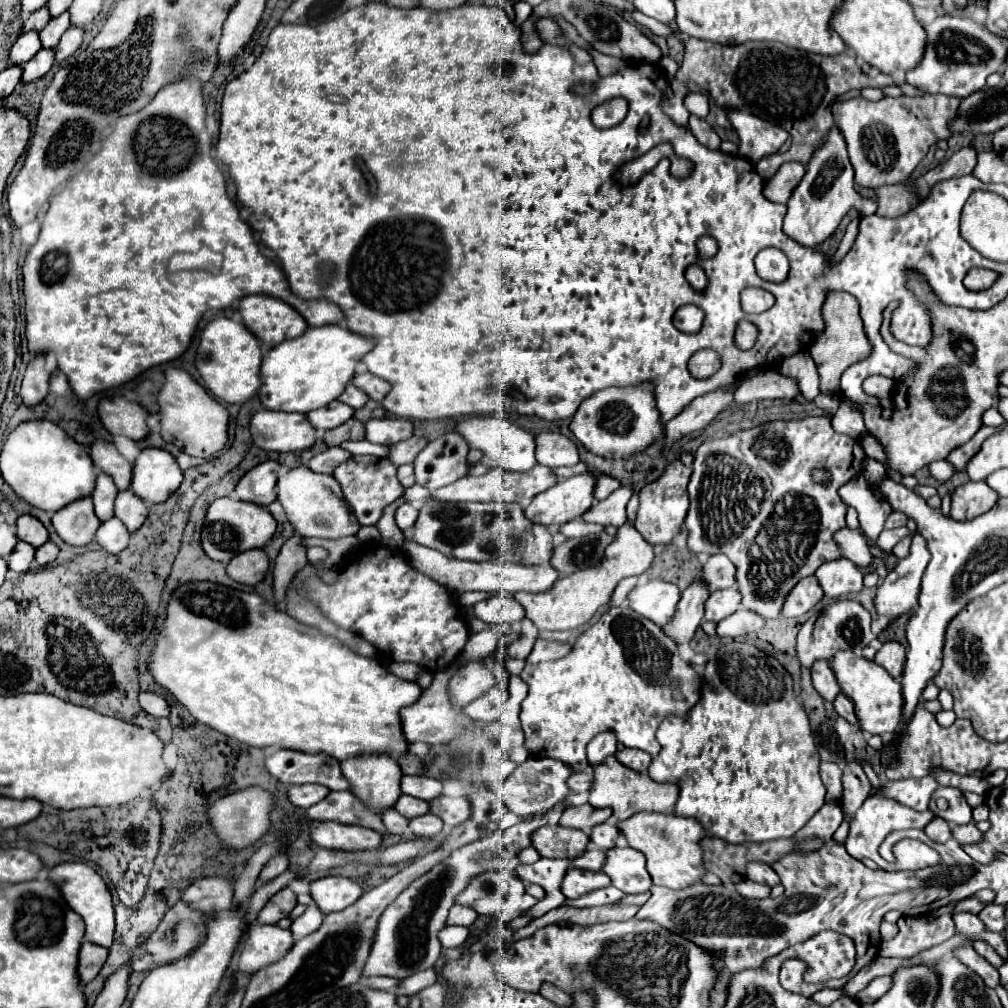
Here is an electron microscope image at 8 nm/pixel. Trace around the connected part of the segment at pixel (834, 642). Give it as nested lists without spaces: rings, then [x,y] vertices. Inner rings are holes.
[[[839,599],[823,609],[823,613],[813,621],[807,619],[801,625],[799,637],[797,637],[797,655],[803,667],[811,667],[817,659],[831,661],[837,651],[855,651],[859,653],[863,647],[867,647],[877,635],[871,631],[871,615],[867,609],[861,607],[861,603],[853,599]]]

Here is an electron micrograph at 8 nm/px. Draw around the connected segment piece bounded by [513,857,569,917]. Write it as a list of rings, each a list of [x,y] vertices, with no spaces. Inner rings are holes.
[[[541,857],[535,863],[523,865],[519,863],[513,873],[517,875],[517,879],[523,879],[523,883],[537,883],[539,887],[545,889],[545,899],[541,899],[535,907],[531,907],[527,911],[527,915],[531,917],[541,917],[547,911],[559,907],[563,903],[563,893],[559,891],[559,885],[563,881],[563,875],[567,873],[569,861],[567,859],[547,859]]]

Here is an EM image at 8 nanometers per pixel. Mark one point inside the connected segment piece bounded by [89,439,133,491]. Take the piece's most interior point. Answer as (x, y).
(105, 456)

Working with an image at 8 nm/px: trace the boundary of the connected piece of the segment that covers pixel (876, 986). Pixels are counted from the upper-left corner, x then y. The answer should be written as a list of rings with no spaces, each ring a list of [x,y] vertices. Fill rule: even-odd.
[[[877,977],[877,979],[873,979],[863,991],[859,991],[857,993],[857,1001],[859,1003],[873,1003],[873,1001],[877,1001],[885,991],[889,991],[889,985],[893,983],[893,979],[891,977]]]

